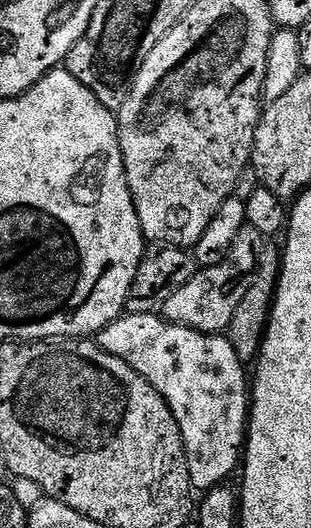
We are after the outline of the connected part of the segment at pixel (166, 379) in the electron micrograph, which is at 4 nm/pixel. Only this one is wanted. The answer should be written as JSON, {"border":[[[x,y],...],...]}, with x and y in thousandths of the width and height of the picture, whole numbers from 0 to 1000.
{"border":[[[412,593],[408,597],[392,597],[367,612],[354,612],[328,629],[305,633],[302,646],[328,665],[341,665],[379,680],[392,680],[434,706],[466,714],[502,735],[508,748],[521,748],[521,756],[547,771],[547,778],[559,786],[559,794],[572,801],[579,822],[585,824],[585,839],[598,854],[598,877],[611,892],[621,928],[643,930],[650,926],[646,930],[672,930],[695,920],[717,920],[733,911],[730,903],[756,888],[762,894],[765,883],[775,879],[778,852],[791,843],[791,807],[804,795],[804,714],[801,708],[797,714],[785,708],[791,691],[781,684],[772,684],[762,667],[752,665],[752,657],[736,650],[730,636],[701,631],[640,631],[582,616],[556,616],[550,608],[531,608],[524,598],[502,593]]]}

